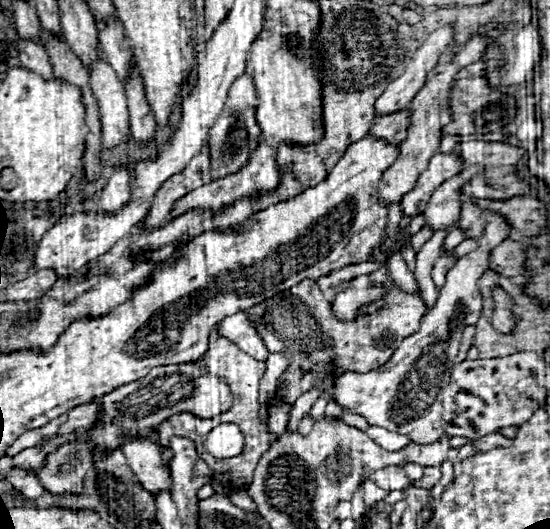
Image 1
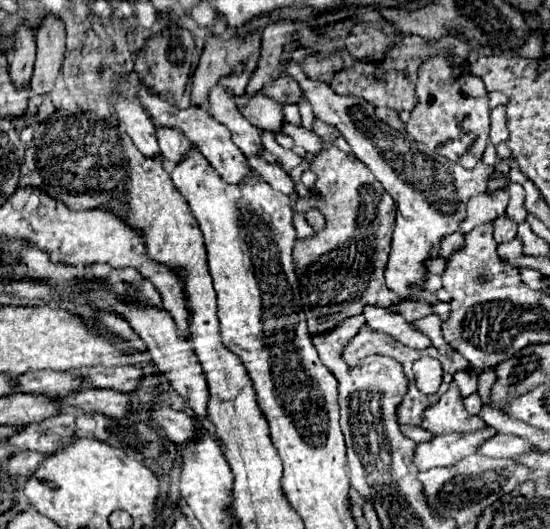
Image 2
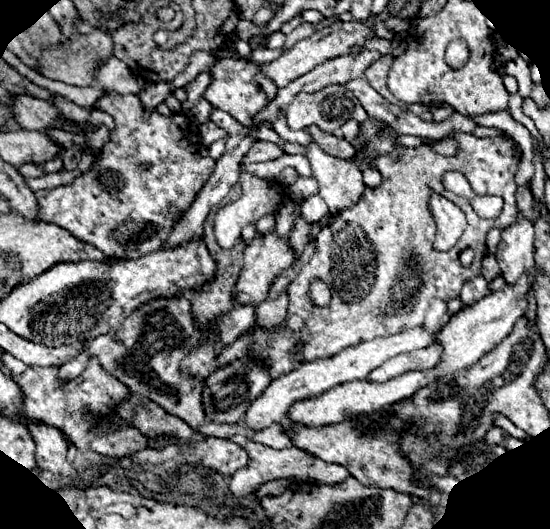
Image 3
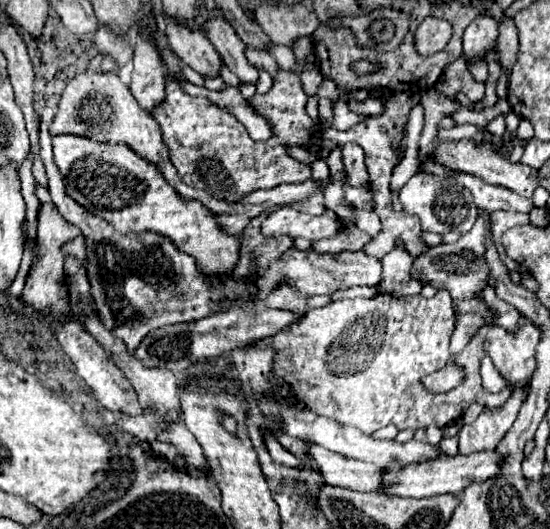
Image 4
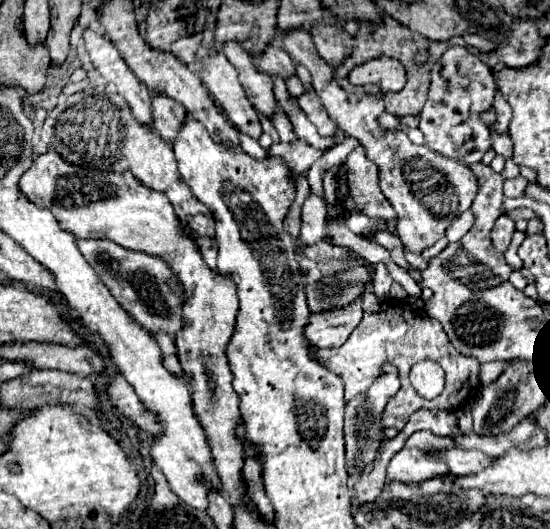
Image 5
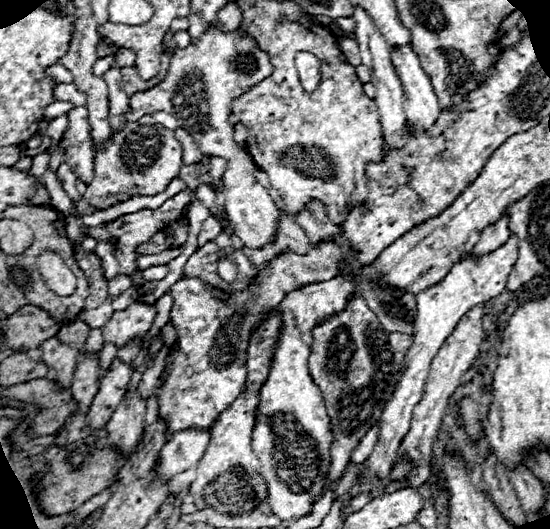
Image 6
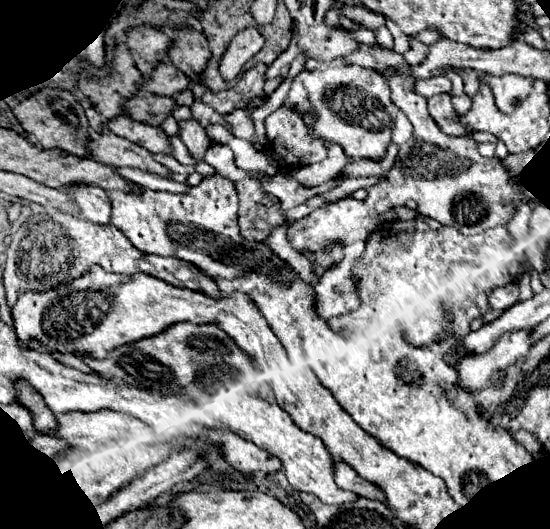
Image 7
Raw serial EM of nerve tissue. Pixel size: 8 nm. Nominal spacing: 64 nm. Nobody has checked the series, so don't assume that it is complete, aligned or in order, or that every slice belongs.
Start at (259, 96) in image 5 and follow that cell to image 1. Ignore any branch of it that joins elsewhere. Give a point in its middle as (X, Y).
(443, 209)

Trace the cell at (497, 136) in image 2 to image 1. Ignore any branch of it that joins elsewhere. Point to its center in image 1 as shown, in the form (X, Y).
(494, 440)

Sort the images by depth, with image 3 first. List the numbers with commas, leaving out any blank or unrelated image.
3, 4, 6, 7, 5, 1, 2

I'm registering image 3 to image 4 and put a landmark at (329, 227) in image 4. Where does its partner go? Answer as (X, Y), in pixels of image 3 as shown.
(260, 195)

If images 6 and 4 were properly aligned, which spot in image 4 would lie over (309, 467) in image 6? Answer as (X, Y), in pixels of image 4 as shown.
(84, 193)

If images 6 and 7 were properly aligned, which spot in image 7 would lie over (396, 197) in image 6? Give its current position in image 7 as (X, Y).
(362, 374)

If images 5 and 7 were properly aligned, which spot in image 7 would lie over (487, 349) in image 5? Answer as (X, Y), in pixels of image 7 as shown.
(500, 219)

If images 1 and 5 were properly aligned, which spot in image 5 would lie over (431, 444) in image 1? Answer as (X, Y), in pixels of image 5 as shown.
(486, 187)

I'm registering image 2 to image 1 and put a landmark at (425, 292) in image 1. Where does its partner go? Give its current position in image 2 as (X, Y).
(332, 143)

